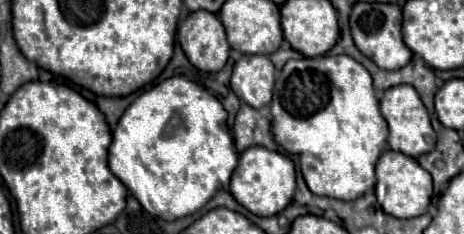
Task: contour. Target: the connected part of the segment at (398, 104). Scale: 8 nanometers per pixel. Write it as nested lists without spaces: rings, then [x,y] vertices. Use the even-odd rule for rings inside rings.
[[[400,84],[400,86],[392,86],[384,92],[382,100],[380,100],[380,112],[386,118],[388,126],[390,126],[390,136],[388,136],[388,144],[392,150],[408,154],[410,158],[416,158],[420,154],[426,154],[430,150],[434,150],[436,144],[436,132],[432,130],[430,124],[430,116],[426,106],[422,104],[418,92],[414,86],[408,84]]]

